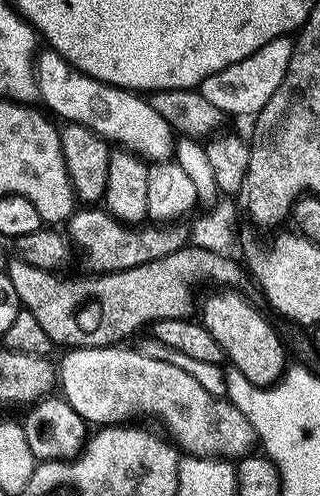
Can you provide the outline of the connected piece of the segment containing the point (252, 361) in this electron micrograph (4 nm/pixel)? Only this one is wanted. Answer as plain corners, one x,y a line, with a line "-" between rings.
227,289
213,293
217,294
211,295
205,302
203,325
207,332
218,341
232,369
243,372
251,384
273,386
287,369
285,346
276,328
244,298
244,293

